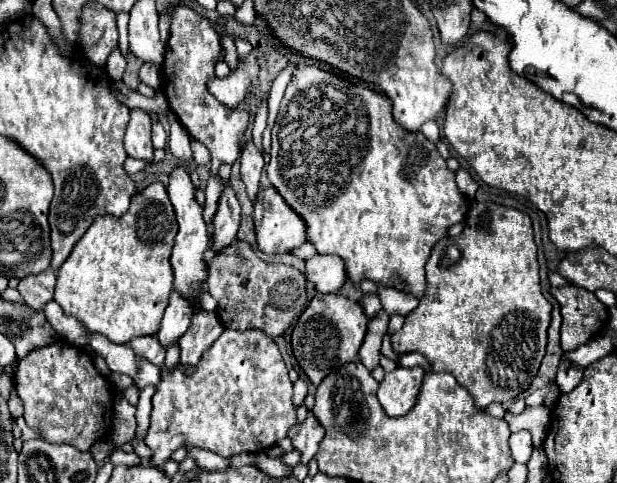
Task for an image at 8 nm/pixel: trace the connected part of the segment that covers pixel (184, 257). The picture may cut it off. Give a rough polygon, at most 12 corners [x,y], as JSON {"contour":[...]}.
{"contour":[[184,167],[170,175],[174,291],[202,311],[208,229]]}

